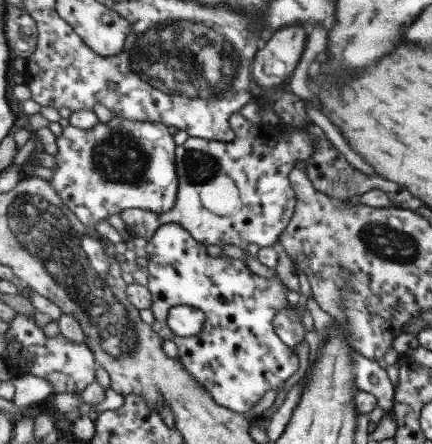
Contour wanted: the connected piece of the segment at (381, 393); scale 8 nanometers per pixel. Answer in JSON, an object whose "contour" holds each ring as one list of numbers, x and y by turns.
{"contour":[[352,351,352,366,356,389,372,394,380,409,391,409,394,388,386,376,386,371,376,360,366,359,358,351]]}

